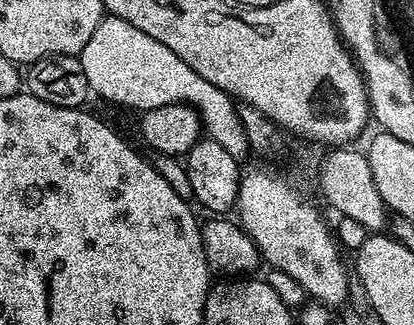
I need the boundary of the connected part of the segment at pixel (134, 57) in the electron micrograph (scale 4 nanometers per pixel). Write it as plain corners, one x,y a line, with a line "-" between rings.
106,17
98,29
94,29
94,37
86,41
78,58
93,96
101,95
106,102
117,103
120,107
133,107
136,113
186,103
200,112
202,131
207,138
218,141
218,145
238,161
243,160
244,154
249,154
237,100
218,89
218,85
202,81
178,53
170,53
162,41
150,37
150,33
142,33
142,29
134,29
130,21

